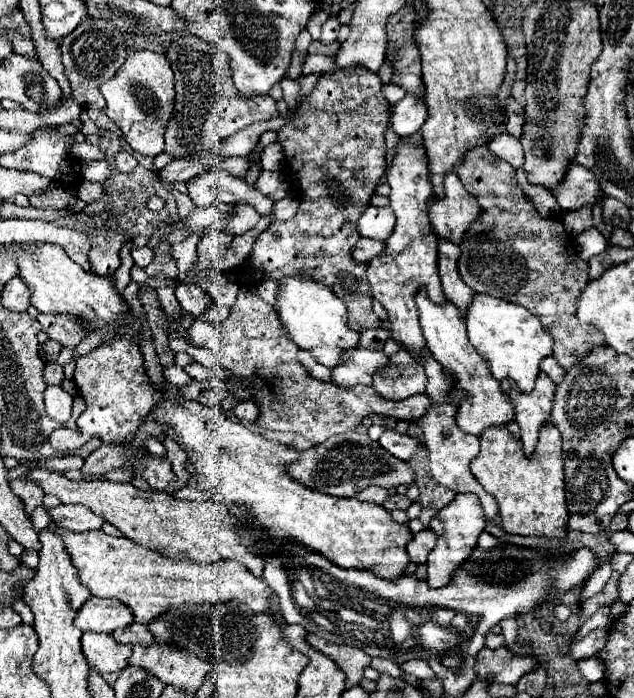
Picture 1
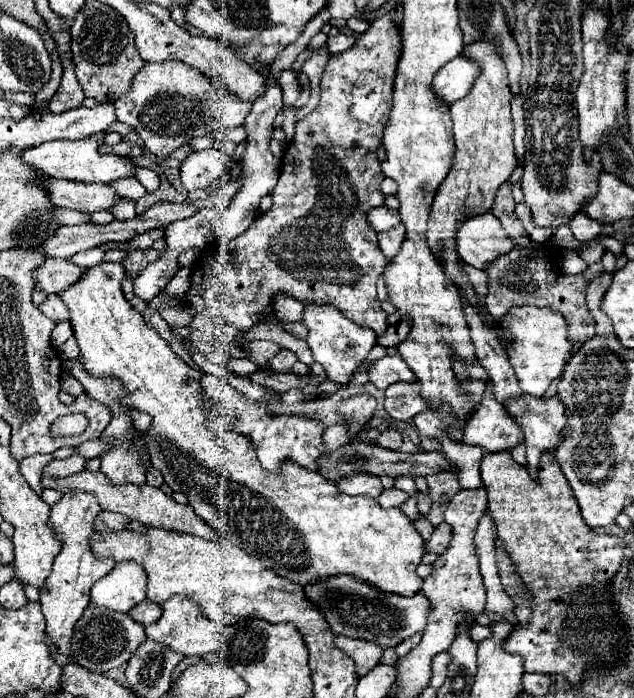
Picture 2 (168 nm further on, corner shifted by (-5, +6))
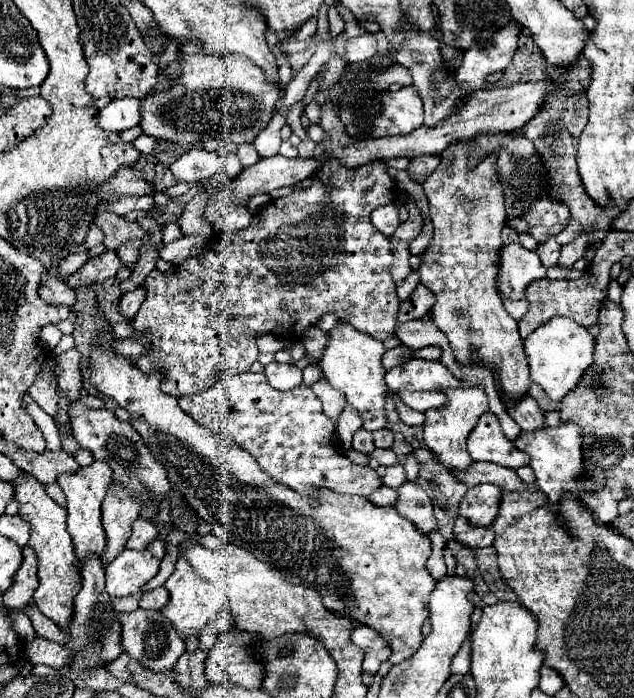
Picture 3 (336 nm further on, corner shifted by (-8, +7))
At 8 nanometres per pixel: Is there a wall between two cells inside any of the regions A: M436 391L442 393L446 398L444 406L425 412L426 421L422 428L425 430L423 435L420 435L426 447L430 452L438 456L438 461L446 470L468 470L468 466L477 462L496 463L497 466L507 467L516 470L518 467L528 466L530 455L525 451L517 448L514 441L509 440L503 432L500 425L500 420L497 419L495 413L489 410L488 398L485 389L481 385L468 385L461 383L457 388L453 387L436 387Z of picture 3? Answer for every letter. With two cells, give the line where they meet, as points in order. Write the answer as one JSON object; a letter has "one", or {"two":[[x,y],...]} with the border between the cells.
{"A":{"two":[[489,410],[480,416],[466,438],[466,450],[474,460]]}}

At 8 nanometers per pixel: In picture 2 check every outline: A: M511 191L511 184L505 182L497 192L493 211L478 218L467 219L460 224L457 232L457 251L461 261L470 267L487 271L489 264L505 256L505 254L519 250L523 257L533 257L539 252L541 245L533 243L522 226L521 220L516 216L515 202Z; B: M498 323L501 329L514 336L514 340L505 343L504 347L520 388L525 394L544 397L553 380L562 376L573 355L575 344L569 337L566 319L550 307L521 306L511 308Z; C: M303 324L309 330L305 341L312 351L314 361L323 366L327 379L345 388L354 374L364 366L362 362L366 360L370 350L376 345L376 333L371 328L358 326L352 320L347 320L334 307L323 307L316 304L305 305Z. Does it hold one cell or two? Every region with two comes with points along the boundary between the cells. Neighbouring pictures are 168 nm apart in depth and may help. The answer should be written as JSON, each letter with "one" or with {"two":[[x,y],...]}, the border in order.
{"A":{"two":[[493,211],[493,215],[517,244],[532,242]]},"B":"one","C":"one"}

